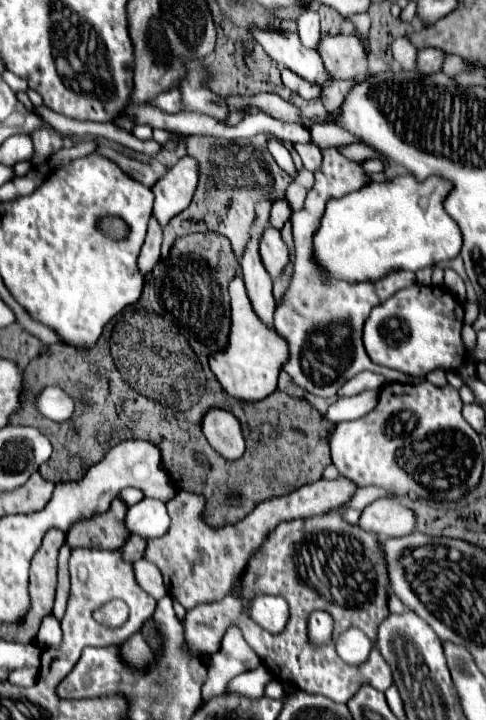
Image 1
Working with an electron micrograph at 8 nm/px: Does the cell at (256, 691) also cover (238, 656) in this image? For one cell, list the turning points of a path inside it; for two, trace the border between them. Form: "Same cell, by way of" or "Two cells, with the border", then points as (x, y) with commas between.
Two cells, with the border (236, 676), (243, 674), (244, 672), (254, 670), (254, 668), (258, 668), (259, 666), (261, 666), (261, 664)

